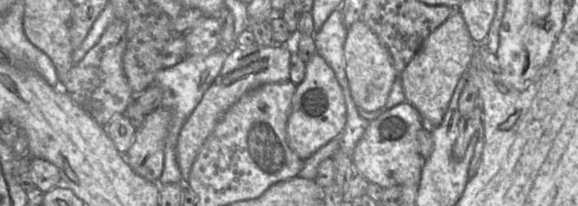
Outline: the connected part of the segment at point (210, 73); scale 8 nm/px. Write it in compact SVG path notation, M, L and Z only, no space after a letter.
M217 48L208 55L187 56L178 64L163 68L156 74L153 85L159 86L163 90L161 107L168 108L172 113L172 120L165 141L164 168L158 180L160 186L171 183L181 183L183 184L183 188L188 187L183 183L183 177L176 158L178 136L183 124L200 103L204 93L220 73L228 54L229 52Z

